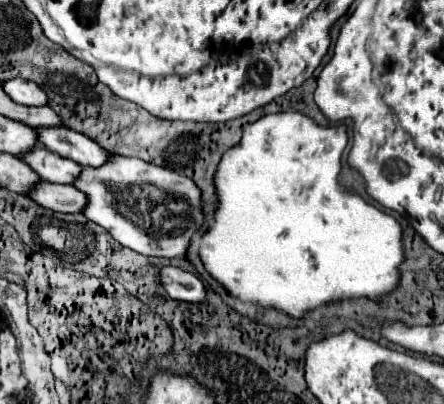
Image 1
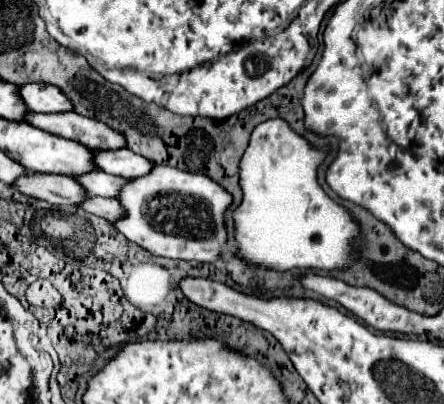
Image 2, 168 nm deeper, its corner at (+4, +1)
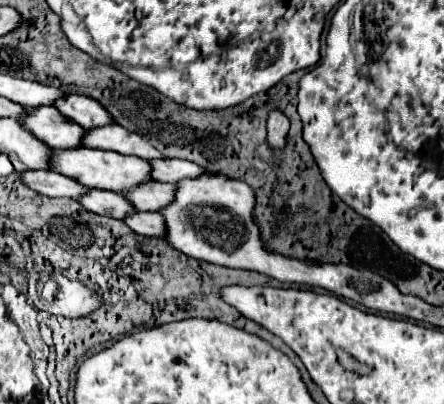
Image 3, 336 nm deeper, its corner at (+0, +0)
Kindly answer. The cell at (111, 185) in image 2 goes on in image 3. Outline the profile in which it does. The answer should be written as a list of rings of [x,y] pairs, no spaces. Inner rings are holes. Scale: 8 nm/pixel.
[[[152,182],[152,184],[140,184],[140,188],[132,188],[128,192],[128,200],[140,208],[140,212],[160,212],[166,208],[176,194],[176,184],[162,184],[162,182]]]

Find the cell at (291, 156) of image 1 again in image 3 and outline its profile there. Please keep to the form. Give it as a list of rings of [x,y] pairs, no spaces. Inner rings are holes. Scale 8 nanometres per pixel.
[[[274,108],[268,114],[268,142],[272,144],[272,148],[280,148],[280,144],[284,144],[288,128],[290,128],[288,118],[284,118],[284,114],[278,108]]]

